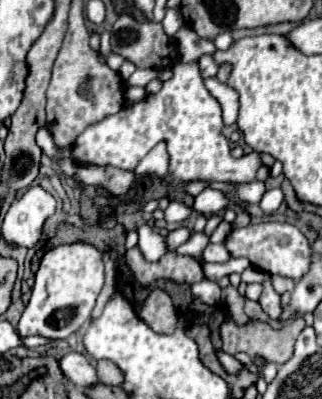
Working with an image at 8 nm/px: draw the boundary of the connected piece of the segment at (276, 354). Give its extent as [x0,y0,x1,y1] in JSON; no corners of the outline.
[221,320,303,364]

